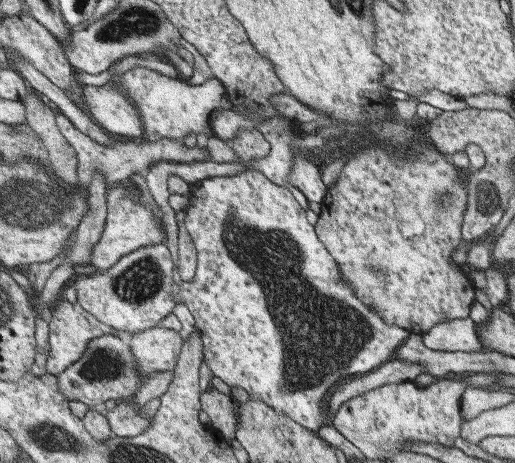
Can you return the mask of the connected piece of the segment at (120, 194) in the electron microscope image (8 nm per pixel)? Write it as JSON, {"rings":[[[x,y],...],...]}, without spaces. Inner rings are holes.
{"rings":[[[122,183],[111,187],[108,199],[110,208],[108,223],[101,242],[94,248],[91,262],[99,272],[108,272],[128,254],[144,247],[161,244],[167,238],[163,221],[130,184]]]}

